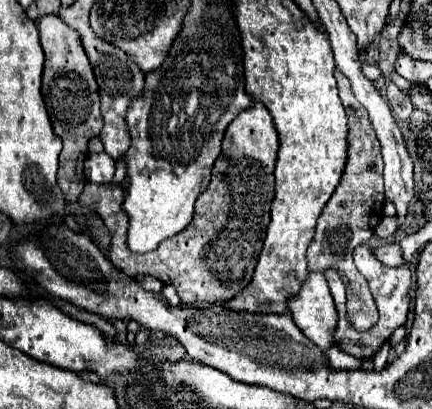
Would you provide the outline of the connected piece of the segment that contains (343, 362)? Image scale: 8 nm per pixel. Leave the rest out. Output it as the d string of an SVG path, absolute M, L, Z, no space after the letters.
M330 347L330 351L326 351L326 359L330 363L330 367L334 371L350 371L350 369L360 369L362 361L340 351L338 347Z

